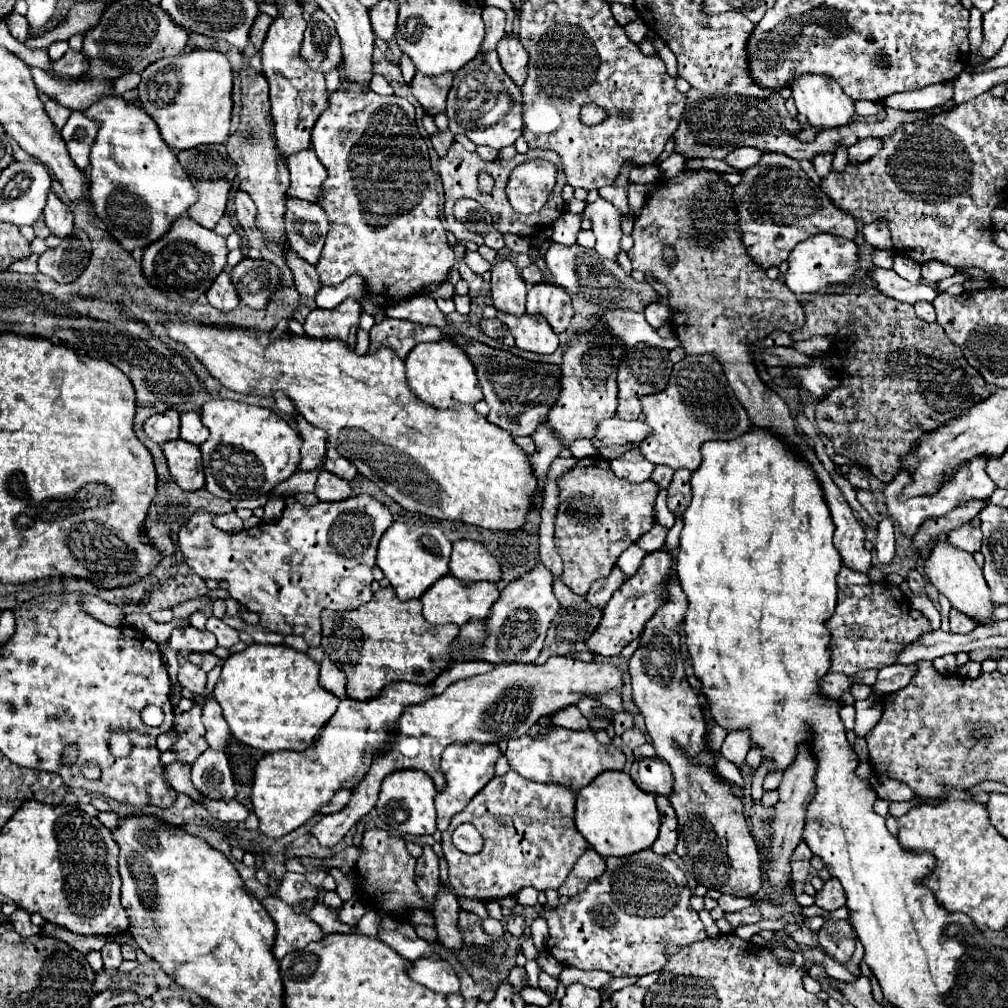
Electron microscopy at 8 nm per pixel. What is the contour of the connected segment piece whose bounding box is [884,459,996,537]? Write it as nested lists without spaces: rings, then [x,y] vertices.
[[[984,459],[970,461],[968,465],[962,465],[962,467],[960,467],[960,471],[954,475],[952,481],[944,483],[944,487],[940,489],[940,493],[936,493],[936,495],[932,495],[932,497],[912,497],[912,499],[908,499],[906,503],[900,503],[900,501],[898,501],[900,491],[902,491],[904,485],[908,483],[908,473],[906,473],[906,471],[900,471],[900,473],[894,477],[894,481],[884,487],[884,497],[886,497],[888,515],[894,517],[894,519],[900,523],[904,535],[912,537],[912,535],[916,535],[918,527],[920,527],[926,519],[942,517],[942,515],[950,513],[954,507],[958,507],[958,505],[962,505],[962,503],[966,503],[966,501],[972,501],[972,499],[988,499],[988,497],[994,493],[996,485],[992,485],[992,479],[986,477],[984,465],[986,465]]]

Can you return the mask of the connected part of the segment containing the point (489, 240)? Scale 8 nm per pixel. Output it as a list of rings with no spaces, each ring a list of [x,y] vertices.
[[[488,231],[488,233],[484,233],[484,241],[486,241],[486,245],[488,247],[492,247],[492,249],[502,249],[504,247],[504,239],[502,239],[502,233],[498,233],[498,231]]]

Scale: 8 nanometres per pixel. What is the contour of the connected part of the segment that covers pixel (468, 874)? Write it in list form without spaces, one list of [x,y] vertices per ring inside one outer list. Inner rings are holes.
[[[514,771],[488,781],[442,833],[443,855],[456,893],[488,901],[516,895],[522,887],[534,887],[538,891],[558,889],[578,857],[588,849],[588,843],[574,827],[574,799],[576,793],[564,785],[528,781]],[[462,823],[480,827],[484,849],[478,855],[466,855],[452,845],[452,833]]]

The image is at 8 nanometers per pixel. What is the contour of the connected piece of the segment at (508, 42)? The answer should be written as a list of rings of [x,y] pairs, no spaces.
[[[516,35],[504,37],[498,47],[496,47],[500,61],[502,61],[502,69],[508,73],[508,77],[522,87],[526,81],[526,65],[528,65],[528,53],[526,49],[520,45],[520,39]]]

